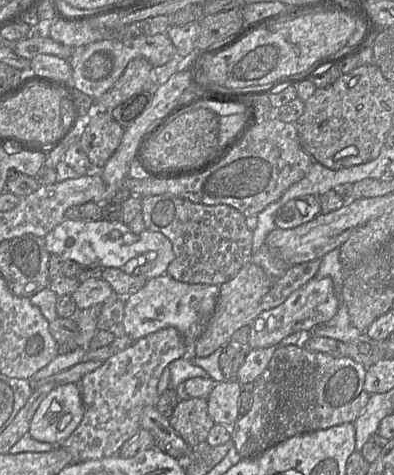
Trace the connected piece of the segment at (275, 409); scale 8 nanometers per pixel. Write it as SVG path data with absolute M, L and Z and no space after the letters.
M303 345L278 346L266 369L253 382L254 400L250 411L247 414L240 416L233 426L233 433L231 440L237 452L239 453L240 457L241 458L255 457L263 453L267 449L277 445L278 443L296 435L323 430L344 423L353 423L363 412L370 398L370 394L365 390L364 387L366 373L367 373L367 367L365 367L361 363L354 361L350 357L333 357L326 353L310 351L306 349Z

